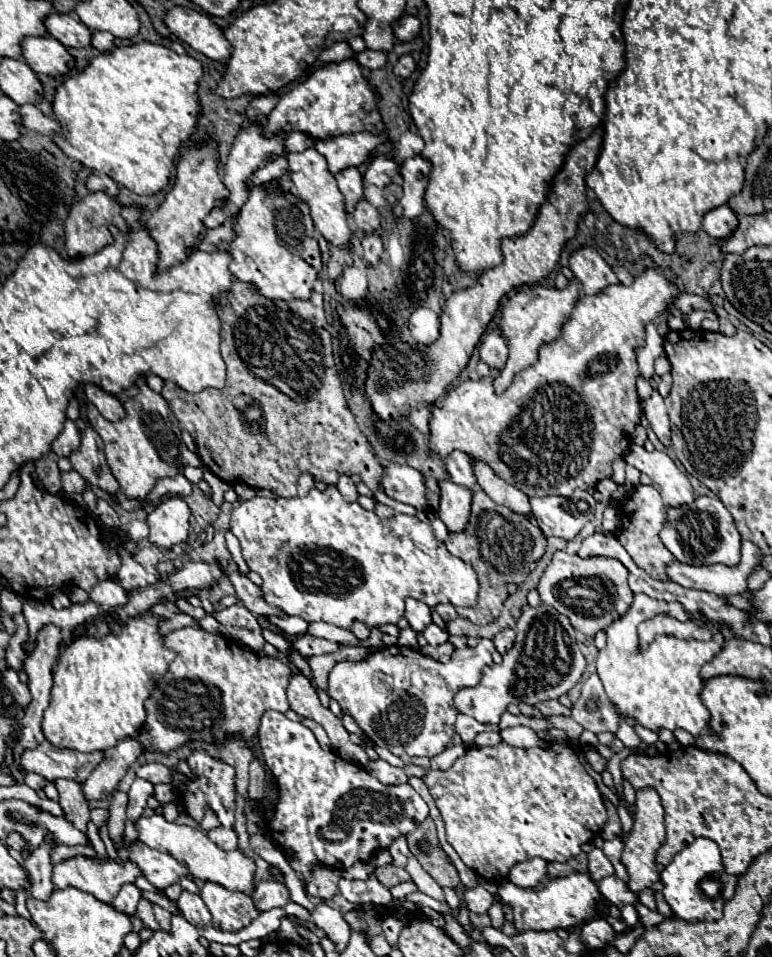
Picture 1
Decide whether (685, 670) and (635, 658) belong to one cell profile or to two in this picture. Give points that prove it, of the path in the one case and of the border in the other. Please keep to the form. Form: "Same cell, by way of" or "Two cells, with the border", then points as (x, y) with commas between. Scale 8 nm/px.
Same cell, by way of (660, 672)

